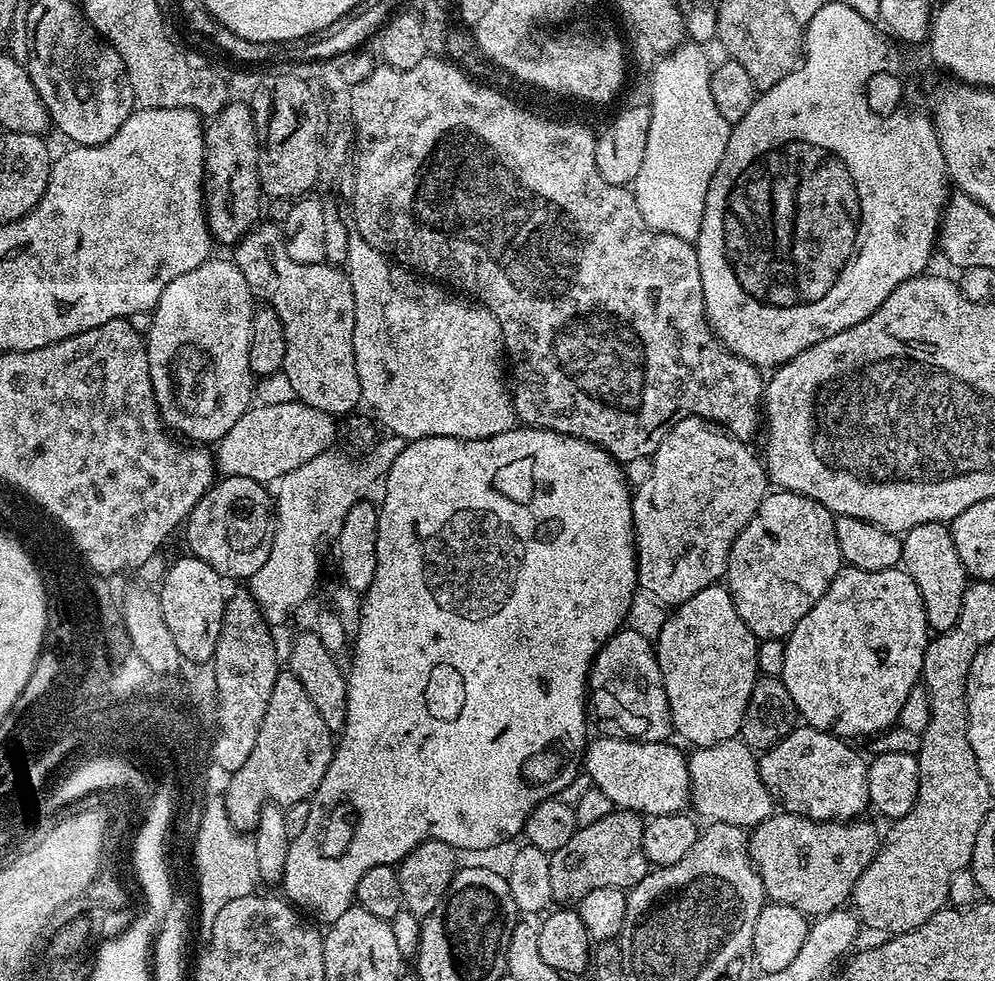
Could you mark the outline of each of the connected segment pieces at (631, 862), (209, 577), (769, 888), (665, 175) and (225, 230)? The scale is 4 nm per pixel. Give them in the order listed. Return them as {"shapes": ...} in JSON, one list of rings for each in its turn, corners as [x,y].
{"shapes":[[[[613,810],[606,818],[585,828],[577,828],[574,838],[562,850],[550,855],[550,890],[552,900],[560,906],[572,906],[590,890],[614,886],[625,890],[634,887],[650,871],[644,853],[645,821],[641,813]]],[[[184,554],[168,568],[164,585],[158,588],[162,618],[174,637],[181,657],[193,664],[207,665],[216,653],[220,641],[220,631],[224,628],[224,605],[226,603],[225,581],[206,562],[197,556]]],[[[780,810],[751,829],[748,853],[753,868],[764,883],[765,897],[771,903],[794,906],[794,910],[803,912],[809,918],[819,918],[828,912],[843,909],[849,903],[858,878],[862,878],[862,870],[870,866],[870,862],[880,850],[881,843],[881,833],[876,833],[875,826],[868,818],[857,818],[847,822],[811,820]]],[[[685,42],[668,55],[661,55],[659,59],[660,72],[654,72],[656,116],[650,114],[646,154],[642,158],[642,170],[638,170],[638,178],[634,181],[634,191],[638,210],[642,210],[642,218],[646,218],[655,232],[674,234],[683,240],[695,241],[702,226],[706,190],[718,170],[718,162],[722,162],[722,154],[726,154],[730,125],[726,118],[722,118],[722,114],[718,114],[718,106],[714,106],[714,94],[710,94],[714,64],[713,61],[708,61],[702,45]]],[[[233,99],[217,116],[207,121],[204,130],[204,203],[208,213],[208,231],[217,245],[234,246],[255,228],[262,216],[262,193],[260,190],[260,143],[256,137],[256,123],[251,107]]]]}

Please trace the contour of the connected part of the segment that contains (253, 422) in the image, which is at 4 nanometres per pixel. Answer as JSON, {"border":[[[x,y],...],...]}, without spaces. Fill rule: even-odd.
{"border":[[[298,399],[277,404],[257,403],[217,443],[218,450],[214,452],[217,471],[224,476],[250,478],[271,485],[288,471],[297,470],[316,455],[329,451],[335,445],[332,443],[336,440],[336,424],[337,417],[314,410]]]}

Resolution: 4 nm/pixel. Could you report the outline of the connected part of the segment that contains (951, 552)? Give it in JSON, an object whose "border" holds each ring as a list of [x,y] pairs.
{"border":[[[931,520],[903,533],[900,541],[900,564],[922,594],[929,629],[936,634],[950,630],[954,622],[958,622],[964,591],[970,583],[969,574],[962,566],[962,558],[958,558],[958,550],[954,550],[951,527],[947,523]]]}

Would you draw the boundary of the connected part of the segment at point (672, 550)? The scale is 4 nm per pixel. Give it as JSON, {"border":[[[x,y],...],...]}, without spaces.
{"border":[[[697,416],[686,418],[665,432],[658,450],[650,457],[652,469],[649,470],[648,477],[641,482],[640,489],[635,489],[632,497],[632,535],[636,537],[636,582],[641,593],[651,596],[652,599],[660,601],[665,606],[675,606],[694,598],[694,594],[698,594],[698,590],[706,590],[706,586],[725,579],[728,570],[728,555],[738,534],[748,525],[750,518],[754,518],[758,506],[770,491],[770,481],[761,459],[757,453],[755,456],[748,448],[751,447],[745,441],[737,440],[736,437],[709,426],[705,420]]]}

